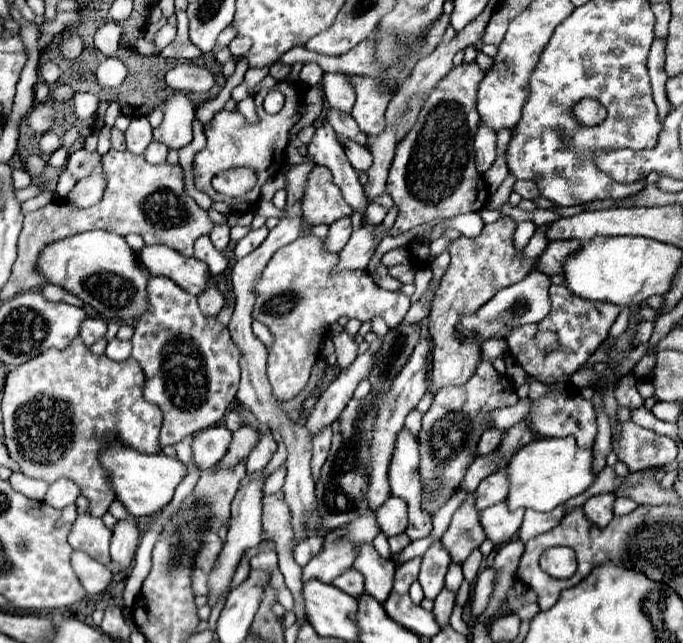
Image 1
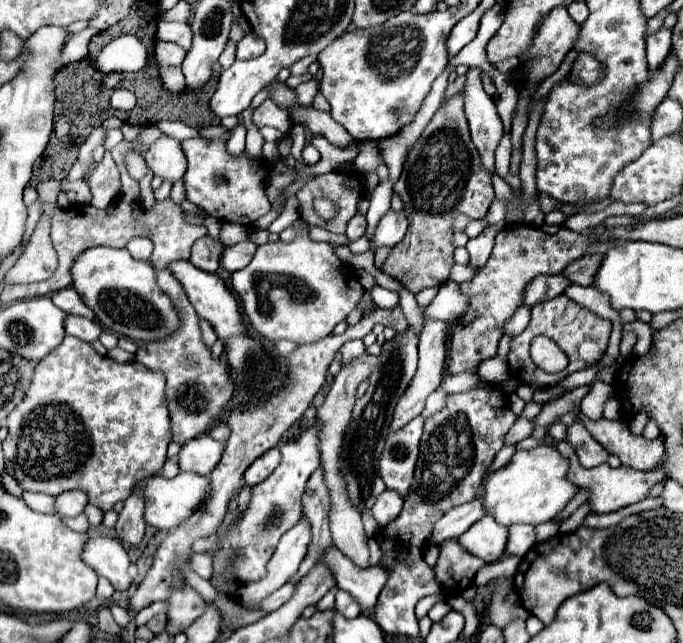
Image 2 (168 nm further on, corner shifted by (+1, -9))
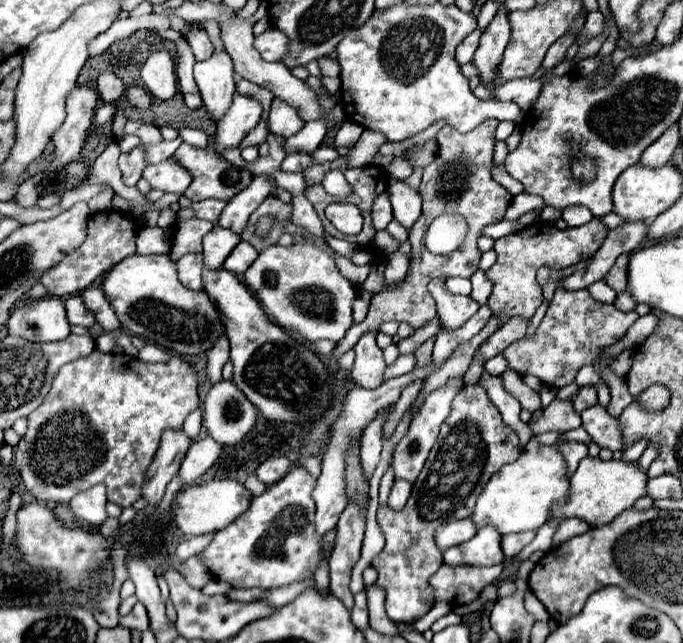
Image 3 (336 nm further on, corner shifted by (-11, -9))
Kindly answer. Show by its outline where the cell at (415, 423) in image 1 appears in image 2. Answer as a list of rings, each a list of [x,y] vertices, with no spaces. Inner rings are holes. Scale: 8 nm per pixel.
[[[436,389],[436,391],[428,397],[428,401],[426,401],[426,409],[422,411],[422,417],[430,417],[430,415],[434,415],[436,411],[440,411],[440,409],[444,407],[446,399],[448,399],[448,393],[442,391],[442,389]]]

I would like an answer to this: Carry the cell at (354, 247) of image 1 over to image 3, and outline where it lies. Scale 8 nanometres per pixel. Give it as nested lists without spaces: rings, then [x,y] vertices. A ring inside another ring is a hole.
[[[392,181],[388,187],[390,193],[390,203],[392,203],[392,213],[394,219],[406,227],[412,229],[412,225],[420,219],[422,215],[422,199],[420,193],[410,189],[404,181]]]

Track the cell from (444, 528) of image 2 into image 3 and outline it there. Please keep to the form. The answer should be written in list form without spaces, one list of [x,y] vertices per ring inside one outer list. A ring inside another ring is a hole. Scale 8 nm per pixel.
[[[470,517],[466,519],[454,519],[436,529],[436,545],[444,551],[448,547],[460,545],[476,535],[476,525]]]

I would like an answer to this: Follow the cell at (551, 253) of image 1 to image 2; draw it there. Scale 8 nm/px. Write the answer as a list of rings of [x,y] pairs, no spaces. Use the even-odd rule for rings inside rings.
[[[592,253],[592,255],[584,255],[582,259],[570,263],[562,273],[572,281],[572,283],[578,283],[582,287],[588,287],[592,285],[592,279],[596,275],[596,271],[600,269],[600,259],[604,255],[602,253]]]

